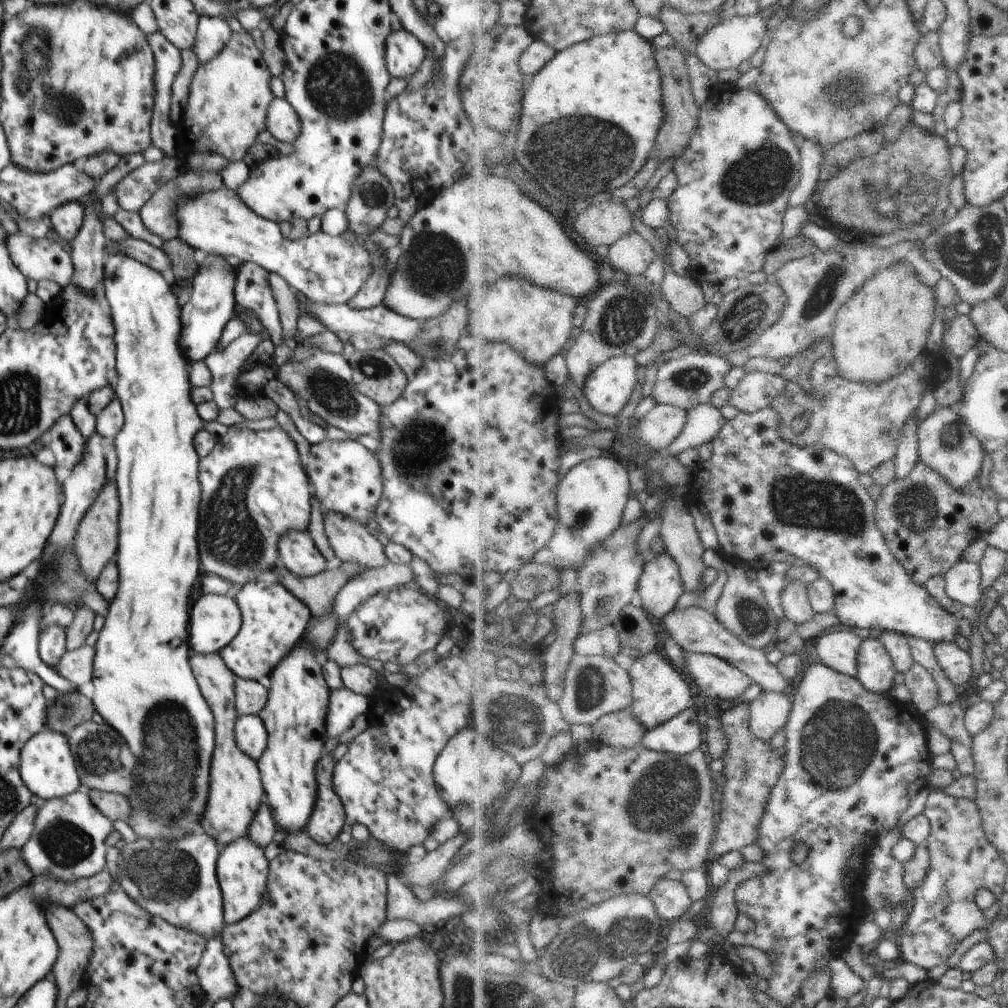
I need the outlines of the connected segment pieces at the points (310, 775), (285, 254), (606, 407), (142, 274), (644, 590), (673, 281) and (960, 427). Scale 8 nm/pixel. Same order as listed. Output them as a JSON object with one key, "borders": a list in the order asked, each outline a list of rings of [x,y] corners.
{"borders":[[[[305,640],[292,648],[269,675],[268,700],[258,714],[267,730],[268,740],[264,754],[257,760],[257,767],[264,787],[264,800],[271,808],[278,838],[281,837],[279,833],[289,835],[306,831],[314,812],[318,796],[316,767],[329,738],[326,715],[331,689],[324,679],[323,662],[324,658],[317,655]]],[[[223,185],[218,190],[212,192],[200,192],[200,194],[190,196],[190,198],[180,198],[178,208],[174,212],[174,218],[178,220],[178,238],[183,240],[193,249],[204,250],[210,255],[220,255],[232,258],[238,265],[252,262],[266,268],[268,272],[276,272],[282,276],[290,286],[292,292],[304,294],[310,302],[314,304],[337,305],[344,304],[351,295],[360,290],[361,285],[372,274],[372,264],[370,264],[370,252],[361,241],[346,240],[344,236],[330,236],[320,230],[308,235],[302,240],[286,240],[280,233],[280,226],[277,222],[266,220],[250,210],[237,191],[230,190]]],[[[624,355],[608,360],[602,364],[588,380],[586,388],[583,388],[585,396],[589,399],[591,406],[602,414],[619,417],[628,407],[637,391],[639,362],[637,357]]],[[[121,252],[111,254],[106,257],[104,265],[104,292],[106,300],[110,304],[112,320],[114,323],[114,344],[116,349],[116,370],[118,373],[118,382],[113,388],[117,395],[118,402],[122,405],[125,418],[122,430],[114,437],[114,448],[116,448],[116,456],[118,457],[118,465],[116,470],[115,482],[118,490],[120,502],[120,534],[118,534],[118,572],[120,572],[120,580],[118,580],[118,592],[116,598],[112,599],[110,604],[110,612],[104,622],[104,627],[98,635],[98,642],[95,644],[96,656],[94,656],[94,672],[92,684],[94,684],[94,694],[92,702],[95,711],[102,716],[105,722],[108,722],[112,728],[116,728],[124,740],[128,742],[132,754],[138,758],[138,766],[134,770],[136,776],[136,788],[132,790],[132,794],[128,797],[130,800],[130,808],[132,808],[132,816],[125,820],[130,825],[130,830],[137,833],[142,840],[150,838],[156,844],[172,842],[172,840],[180,840],[182,836],[188,836],[192,832],[199,832],[200,820],[202,814],[206,810],[206,800],[209,792],[210,780],[210,764],[215,747],[215,720],[212,711],[206,700],[200,692],[196,678],[192,668],[190,668],[190,657],[192,650],[189,645],[188,636],[188,602],[190,602],[190,590],[194,586],[194,582],[198,580],[198,566],[200,566],[200,554],[198,554],[198,540],[196,540],[196,532],[198,532],[198,504],[200,504],[200,484],[198,484],[198,466],[200,466],[200,456],[194,448],[194,437],[200,430],[203,429],[204,421],[198,414],[197,405],[190,402],[190,388],[193,386],[188,382],[188,372],[186,372],[186,358],[184,352],[178,344],[178,338],[182,336],[182,306],[178,303],[178,298],[174,293],[173,286],[169,277],[164,277],[160,272],[150,268],[146,264],[142,264]]],[[[669,552],[664,556],[649,554],[647,562],[639,595],[647,611],[663,621],[676,610],[686,592],[681,564]]],[[[672,265],[668,266],[662,289],[664,299],[670,302],[671,310],[689,319],[707,305],[702,283],[692,276],[684,278],[681,274],[676,274]]],[[[937,406],[936,410],[920,423],[918,438],[919,460],[940,472],[953,488],[964,490],[980,475],[985,450],[977,436],[968,430],[961,414],[952,410],[950,406],[946,408]]]]}

